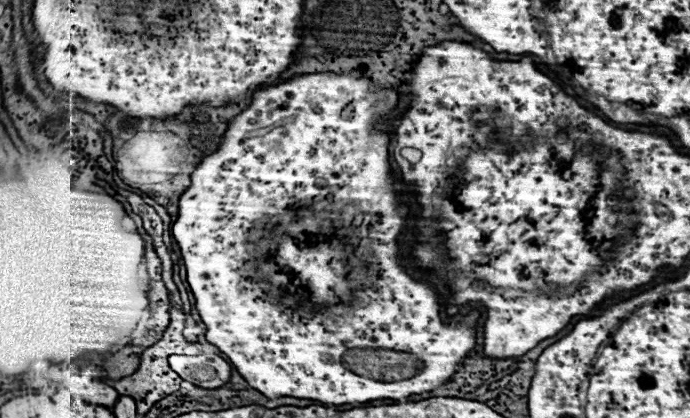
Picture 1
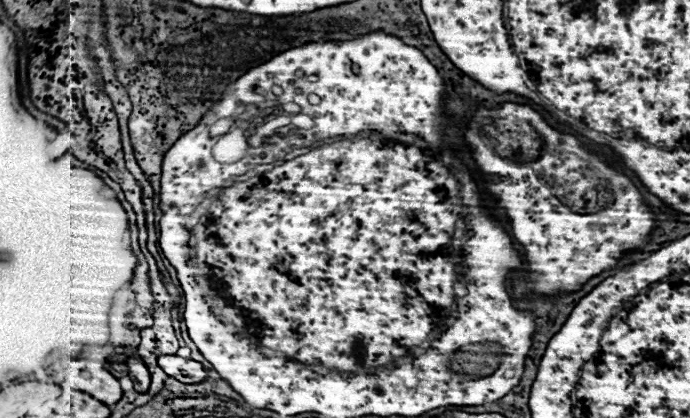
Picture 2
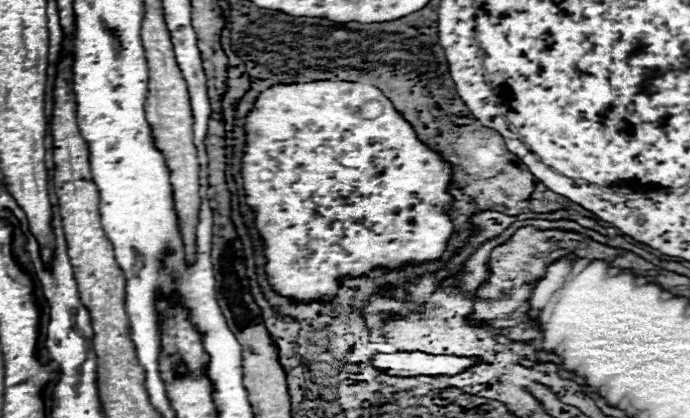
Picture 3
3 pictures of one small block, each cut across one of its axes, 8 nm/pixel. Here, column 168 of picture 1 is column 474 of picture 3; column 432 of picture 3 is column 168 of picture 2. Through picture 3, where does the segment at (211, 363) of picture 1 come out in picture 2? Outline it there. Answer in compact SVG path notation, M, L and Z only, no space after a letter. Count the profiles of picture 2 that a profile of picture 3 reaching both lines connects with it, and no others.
M176 354L160 356L158 364L168 376L172 376L184 384L198 384L208 378L208 372L204 370L204 366L200 362L190 360L190 358L182 358Z

